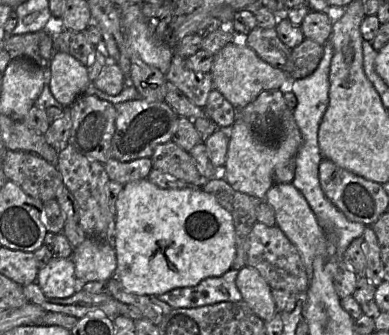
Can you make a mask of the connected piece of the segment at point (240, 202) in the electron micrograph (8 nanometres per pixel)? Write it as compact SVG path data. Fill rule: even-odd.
M221 178L209 179L200 189L211 194L232 217L235 230L236 255L231 269L240 270L246 267L249 234L257 222L257 207L265 200L236 191Z

